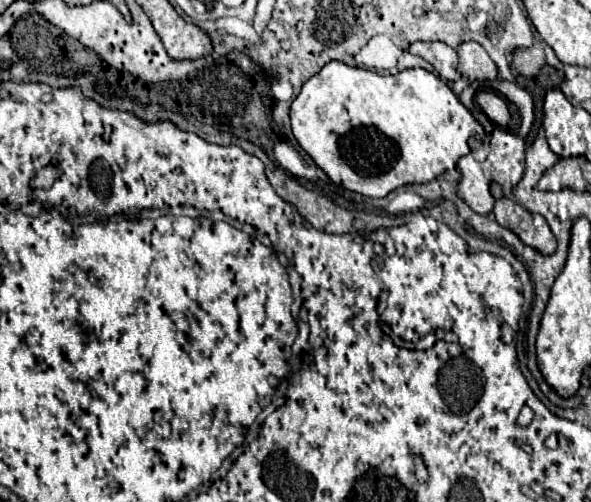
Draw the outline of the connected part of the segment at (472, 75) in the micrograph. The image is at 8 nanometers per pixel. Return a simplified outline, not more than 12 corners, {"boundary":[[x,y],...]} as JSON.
{"boundary":[[476,41],[458,49],[454,91],[498,77],[496,63]]}

